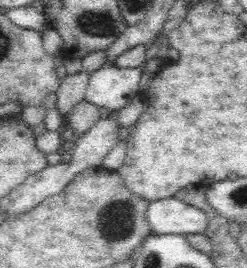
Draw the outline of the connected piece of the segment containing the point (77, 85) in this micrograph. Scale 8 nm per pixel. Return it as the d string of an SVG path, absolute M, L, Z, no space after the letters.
M78 73L78 75L68 75L62 79L60 89L58 89L58 101L56 101L56 111L60 113L64 125L66 119L70 117L72 109L80 103L86 101L86 89L88 89L88 79L92 73Z

